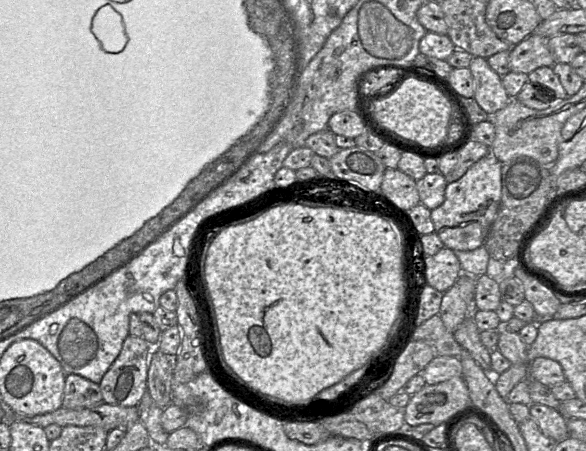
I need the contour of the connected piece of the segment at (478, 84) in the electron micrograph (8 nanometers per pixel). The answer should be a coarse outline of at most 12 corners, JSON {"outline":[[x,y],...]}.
{"outline":[[483,57],[468,67],[474,99],[490,116],[510,101],[502,77]]}

